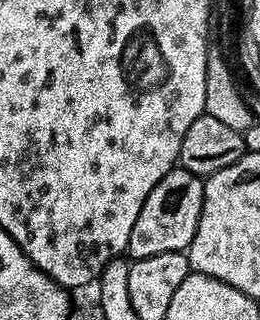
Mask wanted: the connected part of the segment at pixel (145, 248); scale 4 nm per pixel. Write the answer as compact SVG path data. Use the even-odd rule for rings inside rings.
M178 165L165 173L165 177L161 177L161 181L153 185L149 197L145 197L141 213L137 213L133 233L129 233L126 254L136 260L153 257L157 253L186 252L193 241L193 233L197 233L197 221L203 208L203 184L204 180L200 176L189 173Z

